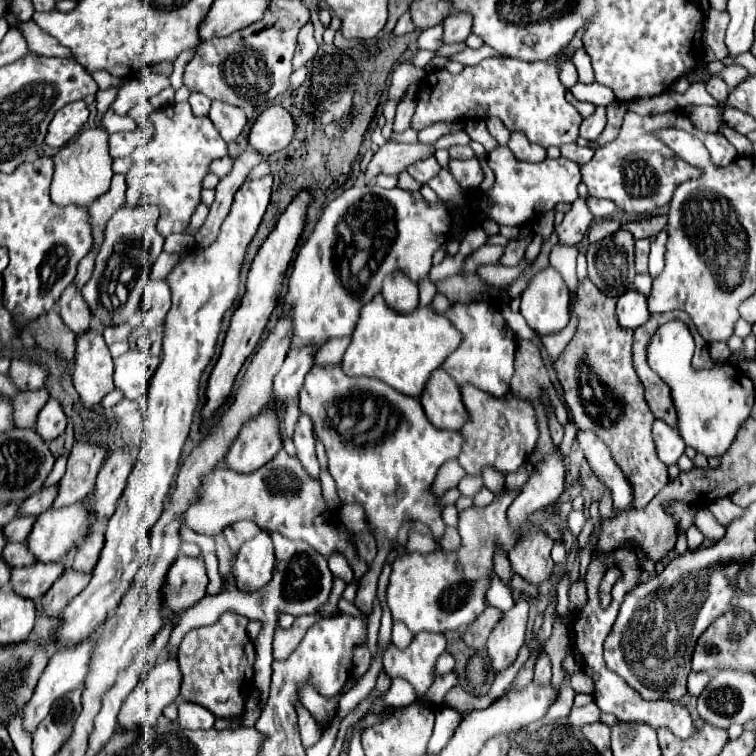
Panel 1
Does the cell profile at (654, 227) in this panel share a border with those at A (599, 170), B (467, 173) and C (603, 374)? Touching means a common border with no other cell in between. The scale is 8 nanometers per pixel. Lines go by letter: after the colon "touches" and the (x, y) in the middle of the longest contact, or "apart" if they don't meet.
A: touches (646, 215)
B: apart
C: apart

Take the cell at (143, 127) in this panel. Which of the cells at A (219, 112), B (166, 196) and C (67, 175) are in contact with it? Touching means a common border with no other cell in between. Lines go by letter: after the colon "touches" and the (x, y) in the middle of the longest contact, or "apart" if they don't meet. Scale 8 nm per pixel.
A: apart
B: touches (149, 140)
C: touches (108, 148)

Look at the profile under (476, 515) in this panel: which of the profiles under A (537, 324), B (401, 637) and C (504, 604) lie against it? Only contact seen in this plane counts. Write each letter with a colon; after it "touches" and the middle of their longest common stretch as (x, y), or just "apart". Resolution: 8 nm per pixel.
A: apart
B: touches (405, 625)
C: touches (486, 587)

